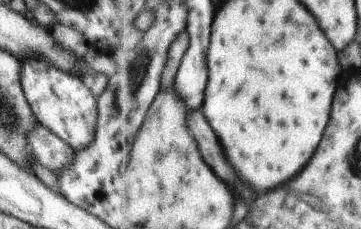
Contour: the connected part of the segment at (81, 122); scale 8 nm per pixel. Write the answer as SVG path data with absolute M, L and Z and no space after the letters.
M26 58L21 60L20 82L24 96L30 108L44 128L58 136L72 147L72 150L86 148L96 134L97 125L97 88L87 82L66 74L40 58Z

